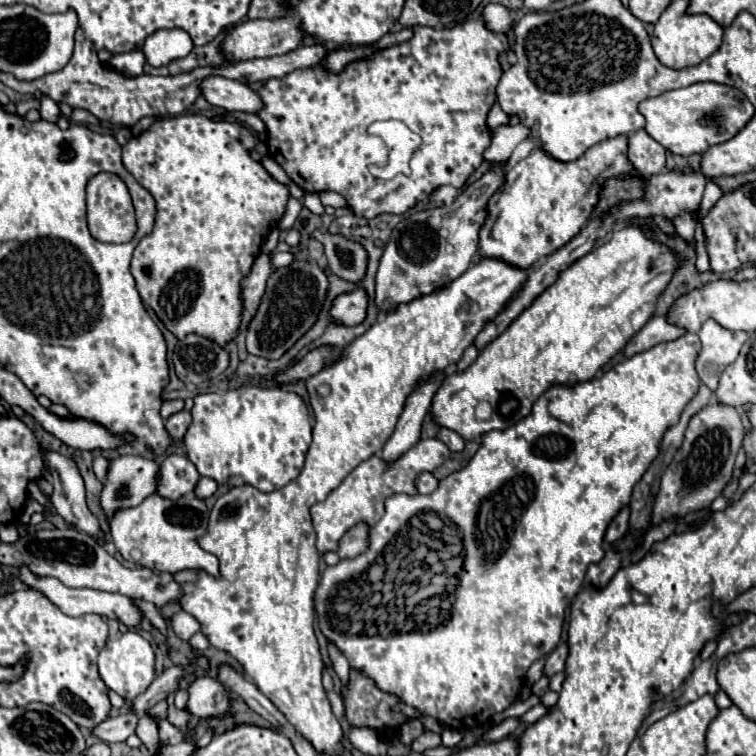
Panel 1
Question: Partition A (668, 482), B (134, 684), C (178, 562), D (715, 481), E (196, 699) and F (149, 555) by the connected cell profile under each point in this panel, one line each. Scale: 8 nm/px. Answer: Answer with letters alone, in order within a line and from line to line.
A D
B
C F
E

